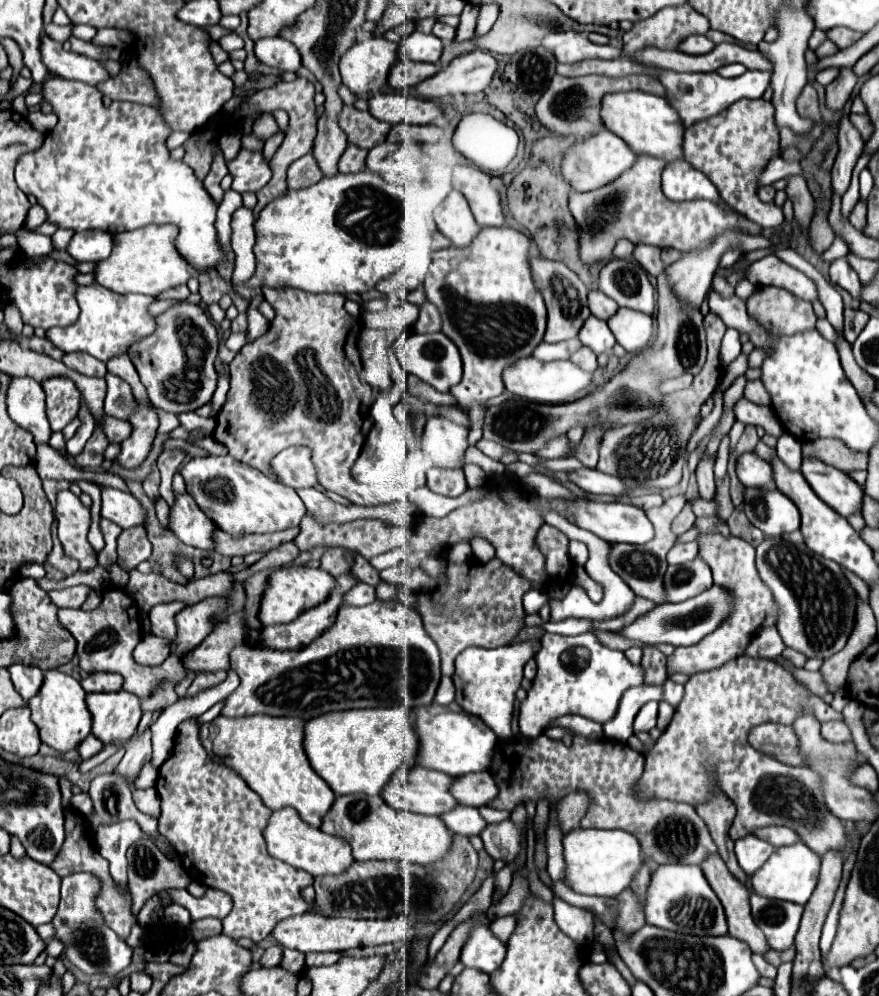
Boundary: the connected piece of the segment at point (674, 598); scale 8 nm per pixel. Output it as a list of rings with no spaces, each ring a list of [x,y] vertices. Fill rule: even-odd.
[[[700,556],[680,566],[668,566],[664,586],[668,592],[668,602],[684,602],[692,596],[698,596],[712,588],[710,566]]]

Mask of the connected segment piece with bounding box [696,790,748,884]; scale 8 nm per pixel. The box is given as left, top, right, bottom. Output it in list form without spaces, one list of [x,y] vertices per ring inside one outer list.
[[[716,790],[712,802],[696,806],[696,812],[698,812],[698,816],[706,822],[708,830],[710,830],[710,834],[712,834],[712,840],[716,842],[718,854],[720,854],[720,858],[724,860],[724,864],[728,866],[728,870],[732,872],[732,876],[734,876],[736,880],[740,880],[742,884],[746,884],[748,876],[746,876],[744,870],[738,866],[736,856],[734,856],[734,842],[732,842],[730,836],[728,836],[728,828],[730,828],[734,816],[736,816],[734,804],[732,804],[722,792]]]

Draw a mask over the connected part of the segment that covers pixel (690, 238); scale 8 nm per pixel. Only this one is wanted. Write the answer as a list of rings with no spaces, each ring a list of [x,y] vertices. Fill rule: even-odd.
[[[638,154],[634,166],[622,172],[604,188],[590,192],[570,192],[568,208],[580,222],[582,242],[586,242],[586,266],[610,260],[612,250],[620,238],[626,238],[634,244],[652,244],[658,248],[676,248],[690,252],[708,248],[708,244],[712,244],[712,240],[724,234],[728,228],[736,228],[750,236],[762,234],[762,226],[740,216],[738,212],[726,212],[716,202],[668,200],[660,190],[660,174],[664,166],[666,160],[662,158]]]

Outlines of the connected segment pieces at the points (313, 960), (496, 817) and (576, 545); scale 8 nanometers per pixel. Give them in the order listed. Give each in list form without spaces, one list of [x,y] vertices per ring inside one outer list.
[[[339,952],[308,953],[305,955],[305,964],[308,968],[329,966],[336,963],[340,957]]]
[[[488,806],[478,808],[478,810],[480,810],[480,816],[482,816],[488,824],[492,824],[492,822],[502,822],[502,820],[510,818],[508,812],[500,812],[500,810],[494,810],[494,808],[488,808]]]
[[[572,540],[572,542],[570,542],[570,558],[572,558],[574,564],[584,566],[586,560],[588,560],[588,548],[586,548],[586,544]]]

